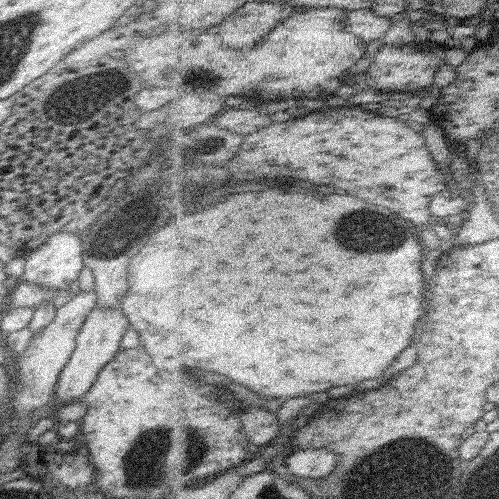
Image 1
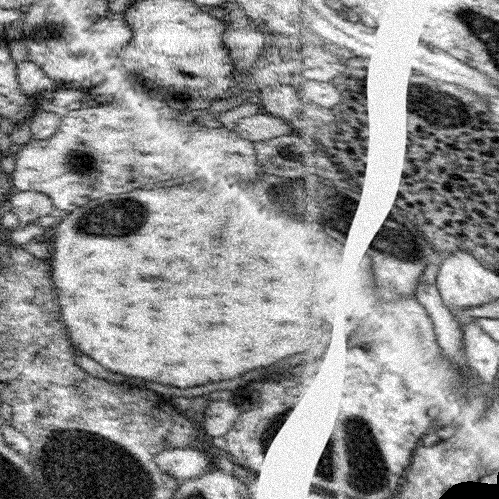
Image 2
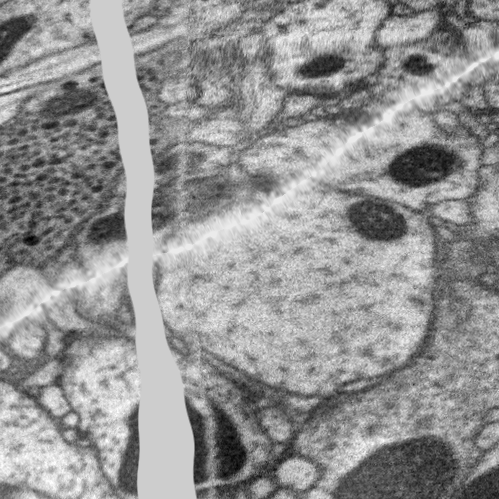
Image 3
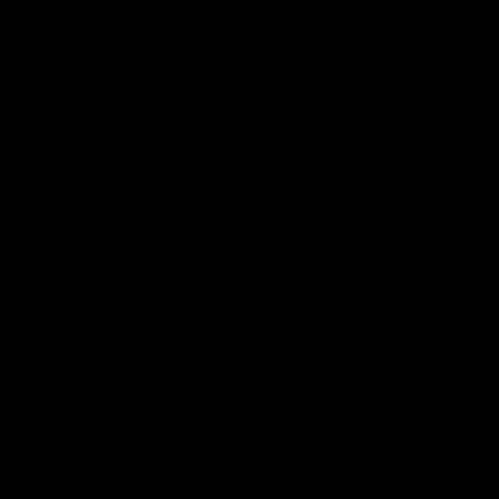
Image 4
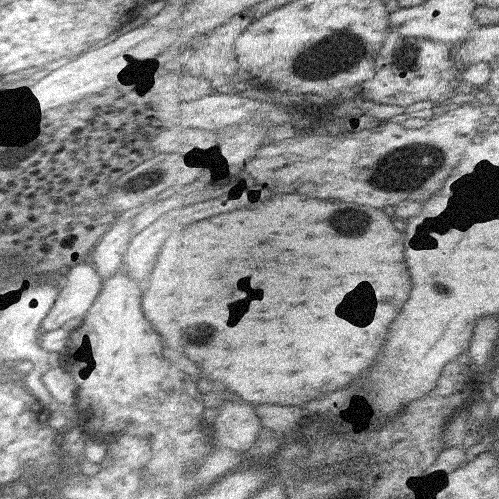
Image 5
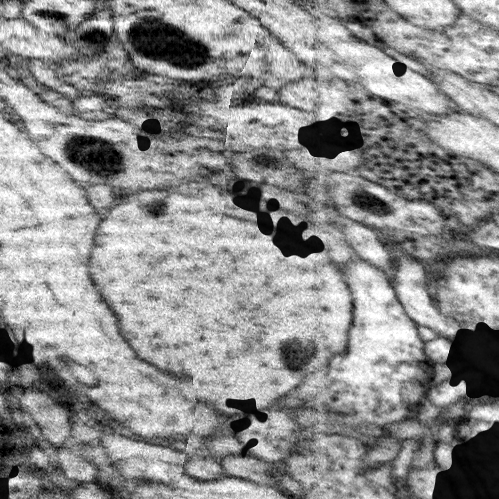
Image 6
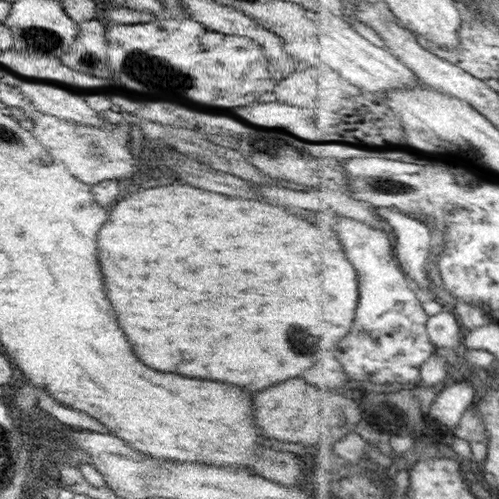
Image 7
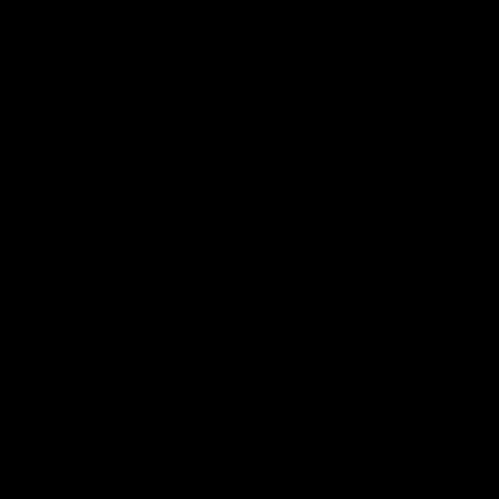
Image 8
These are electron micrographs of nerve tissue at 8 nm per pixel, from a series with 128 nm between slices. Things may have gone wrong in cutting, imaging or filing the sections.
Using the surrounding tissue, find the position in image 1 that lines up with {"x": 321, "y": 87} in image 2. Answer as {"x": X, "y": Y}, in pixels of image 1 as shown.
{"x": 161, "y": 87}

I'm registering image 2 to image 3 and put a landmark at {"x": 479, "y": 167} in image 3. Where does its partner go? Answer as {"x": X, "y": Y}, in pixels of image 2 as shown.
{"x": 14, "y": 163}

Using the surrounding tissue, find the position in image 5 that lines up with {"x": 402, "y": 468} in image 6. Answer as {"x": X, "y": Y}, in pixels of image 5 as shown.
{"x": 94, "y": 457}

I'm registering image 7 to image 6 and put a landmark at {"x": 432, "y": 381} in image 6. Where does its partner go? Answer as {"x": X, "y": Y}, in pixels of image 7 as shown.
{"x": 437, "y": 359}

